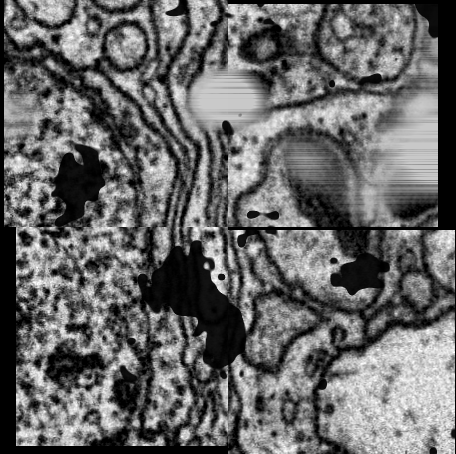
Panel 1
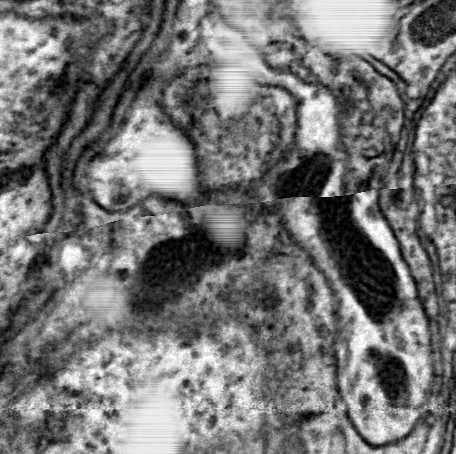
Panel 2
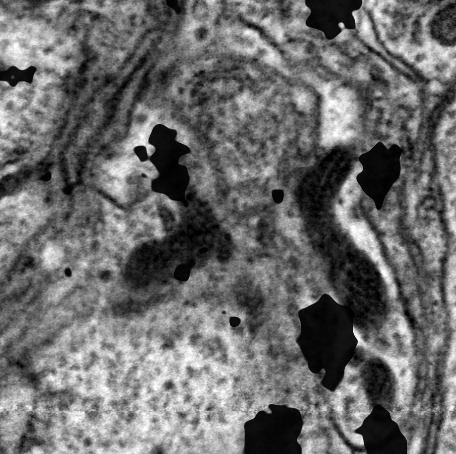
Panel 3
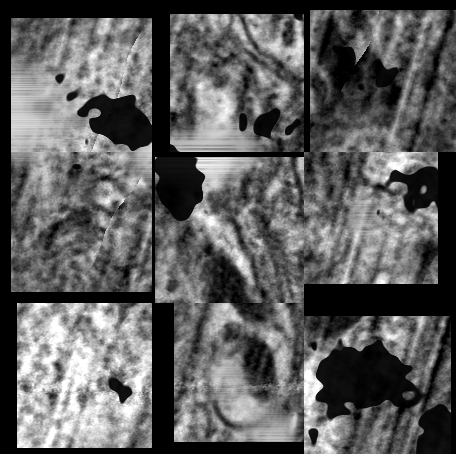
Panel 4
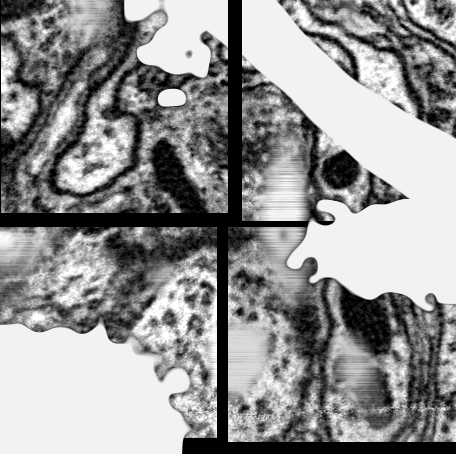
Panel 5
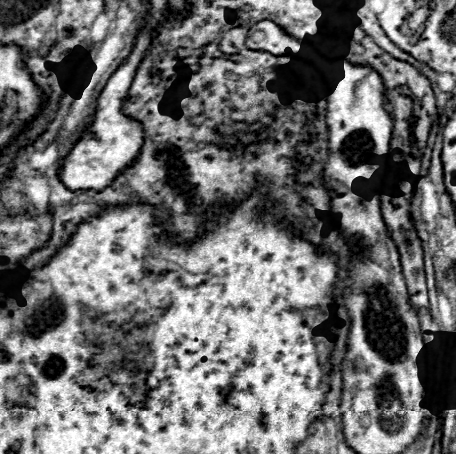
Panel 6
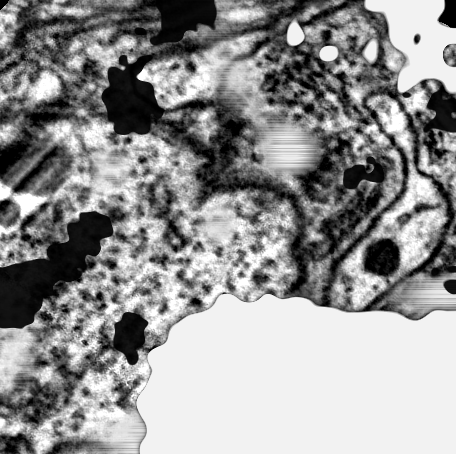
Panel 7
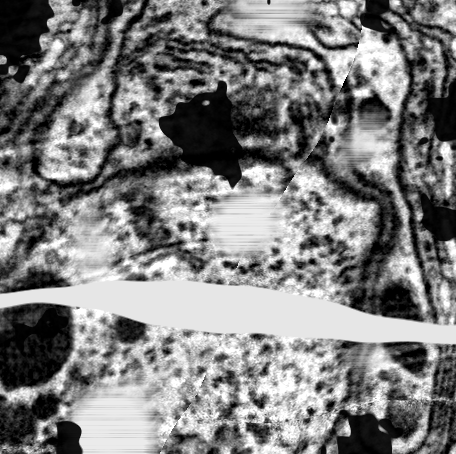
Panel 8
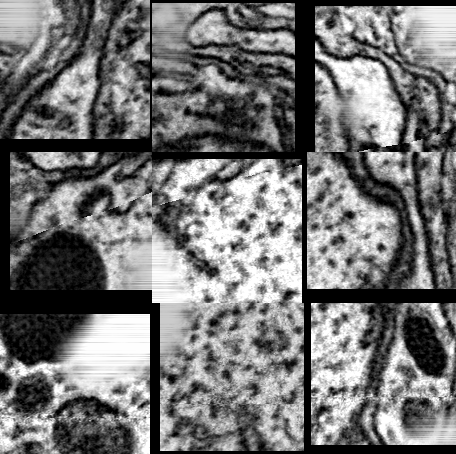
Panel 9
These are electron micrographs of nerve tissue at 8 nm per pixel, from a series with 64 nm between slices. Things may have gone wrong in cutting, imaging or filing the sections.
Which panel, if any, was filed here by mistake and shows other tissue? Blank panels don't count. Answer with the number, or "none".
1

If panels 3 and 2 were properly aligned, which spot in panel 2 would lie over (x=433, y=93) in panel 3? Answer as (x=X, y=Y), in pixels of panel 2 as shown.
(x=415, y=95)

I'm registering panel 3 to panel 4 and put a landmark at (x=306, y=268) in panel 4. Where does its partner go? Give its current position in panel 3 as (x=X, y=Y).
(x=27, y=274)

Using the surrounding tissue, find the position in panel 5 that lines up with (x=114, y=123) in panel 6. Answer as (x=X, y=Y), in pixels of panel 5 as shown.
(x=98, y=126)

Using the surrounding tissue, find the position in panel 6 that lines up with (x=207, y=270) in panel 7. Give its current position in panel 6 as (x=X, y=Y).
(x=242, y=273)

